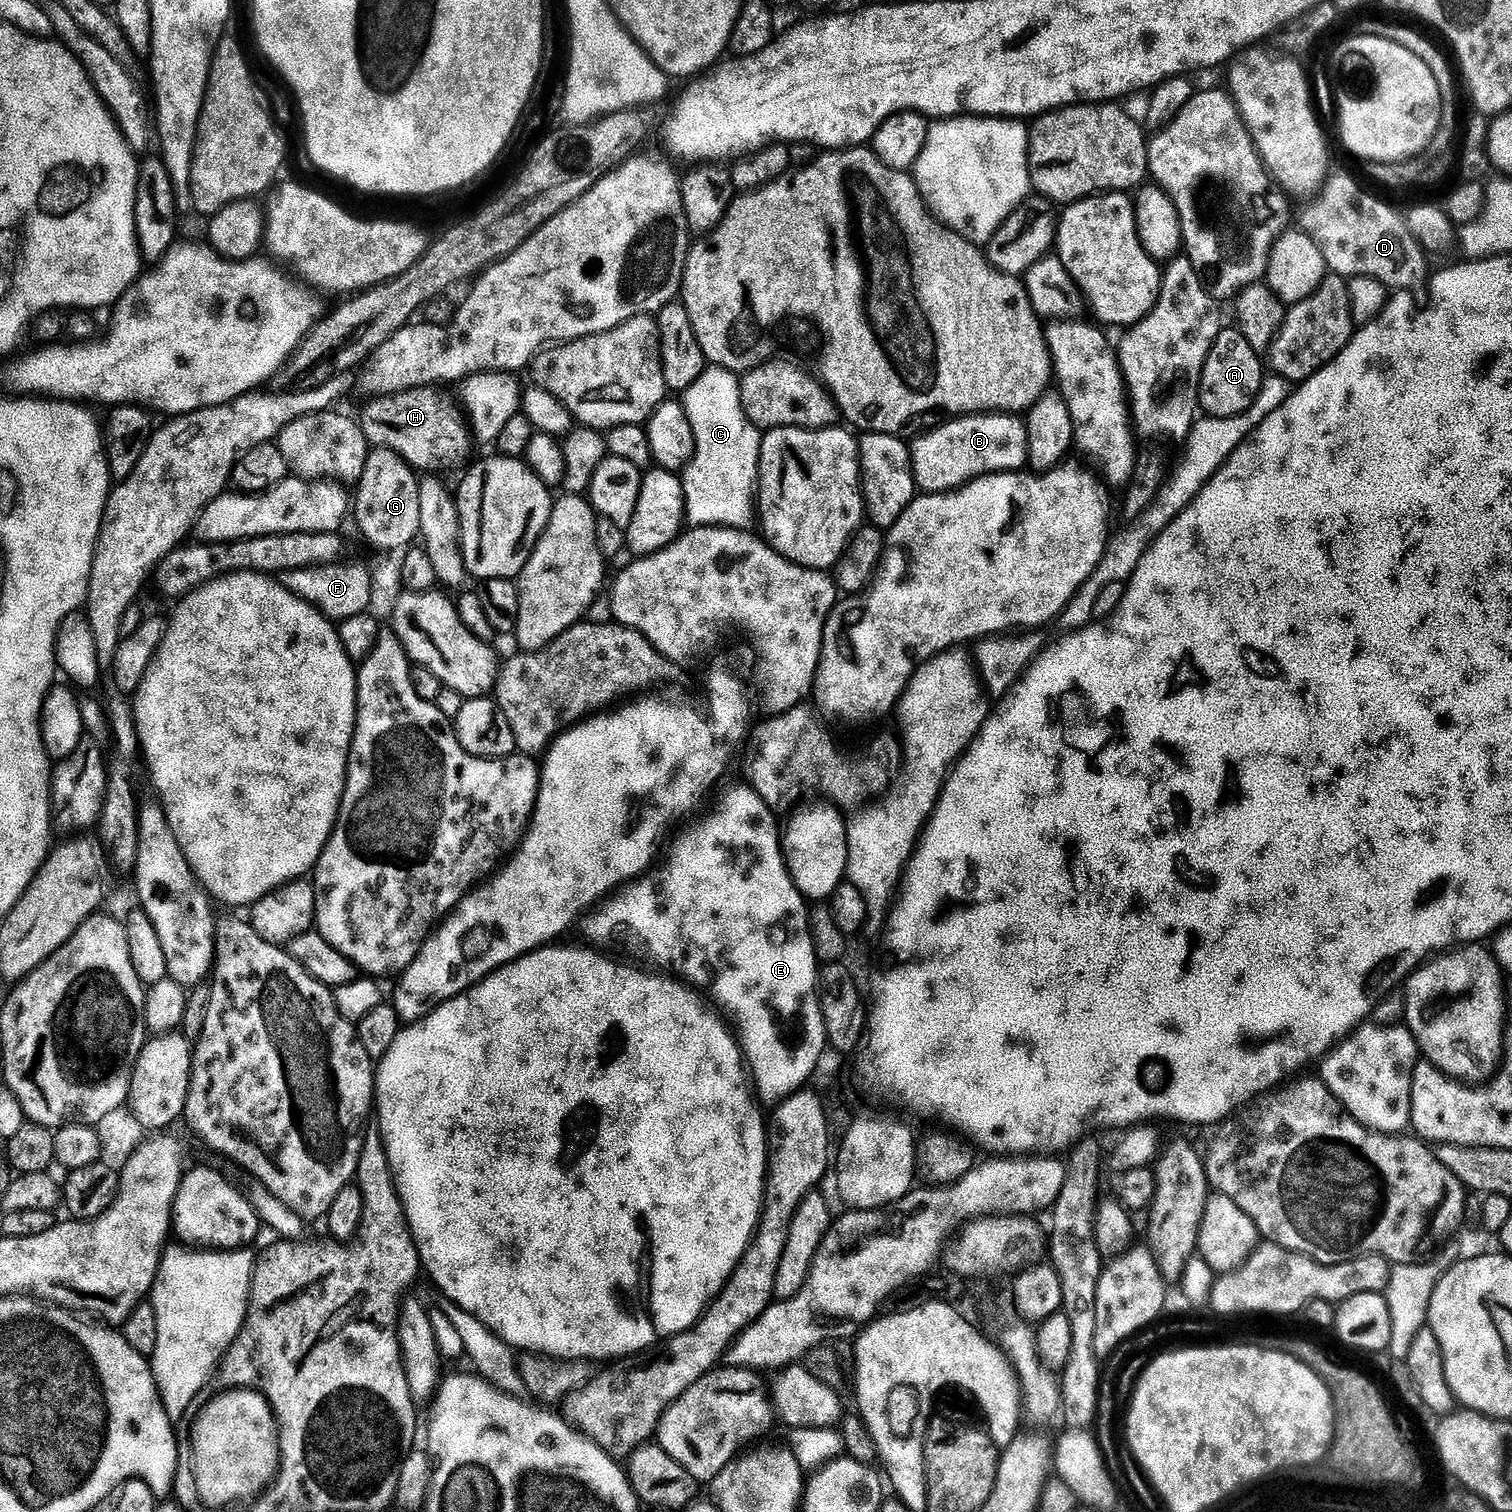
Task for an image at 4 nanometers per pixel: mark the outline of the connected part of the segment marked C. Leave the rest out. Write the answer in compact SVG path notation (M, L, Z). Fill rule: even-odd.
M715 366L705 367L704 372L682 393L682 403L694 430L696 449L691 462L682 473L684 482L684 511L689 525L697 528L751 529L758 516L758 485L760 483L761 429L749 422L742 406L741 377L734 372Z

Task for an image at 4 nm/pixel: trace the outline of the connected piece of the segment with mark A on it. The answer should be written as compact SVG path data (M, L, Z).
M1229 326L1221 329L1210 354L1199 386L1199 409L1207 416L1233 417L1242 413L1253 404L1261 390L1261 383L1266 375L1266 368L1250 342L1243 338L1239 329Z

